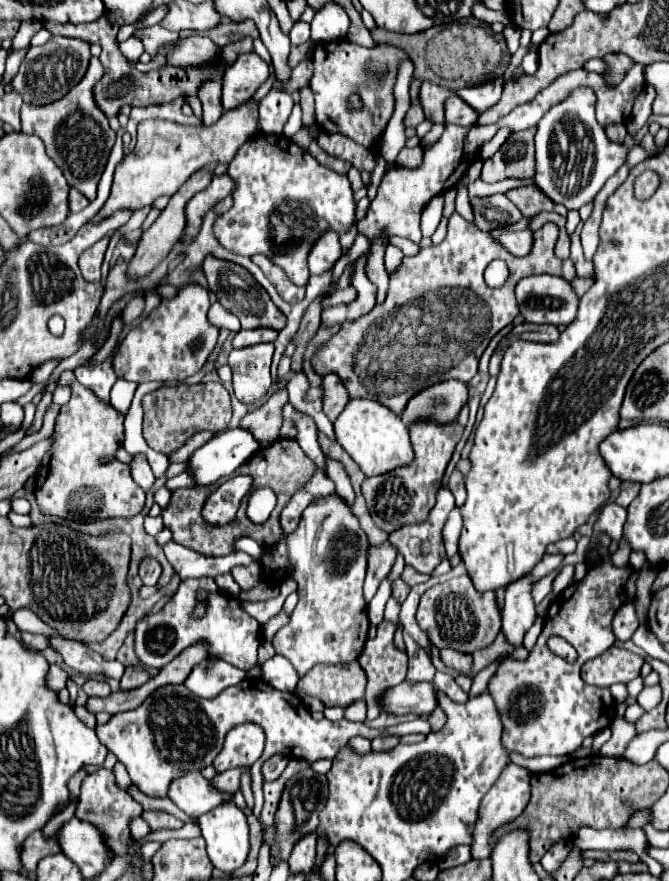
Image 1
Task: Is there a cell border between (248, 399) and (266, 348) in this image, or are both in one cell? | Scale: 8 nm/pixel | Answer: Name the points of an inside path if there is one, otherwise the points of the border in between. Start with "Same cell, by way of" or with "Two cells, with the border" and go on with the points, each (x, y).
Same cell, by way of (258, 373)

